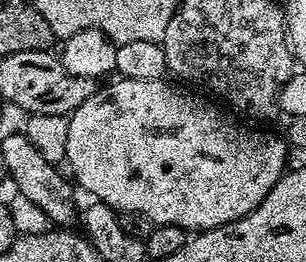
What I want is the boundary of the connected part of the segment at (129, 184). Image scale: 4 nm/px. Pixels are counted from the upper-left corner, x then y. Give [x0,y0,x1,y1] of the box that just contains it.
[65,78,288,234]

